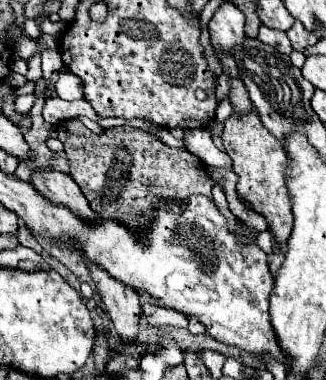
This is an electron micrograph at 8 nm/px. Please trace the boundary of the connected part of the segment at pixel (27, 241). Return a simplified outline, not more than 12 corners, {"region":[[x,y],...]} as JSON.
{"region":[[25,225],[19,227],[17,239],[23,247],[41,253],[41,245]]}

